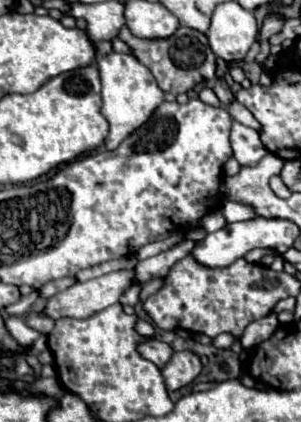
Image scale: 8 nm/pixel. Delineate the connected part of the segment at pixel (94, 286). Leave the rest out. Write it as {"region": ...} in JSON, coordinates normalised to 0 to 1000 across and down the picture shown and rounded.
{"region":[[[365,645],[352,654],[292,668],[259,668],[226,687],[206,687],[173,706],[159,706],[159,720],[140,735],[140,744],[179,758],[292,754],[385,720],[405,692],[432,678],[439,654],[445,654],[439,645]]]}

